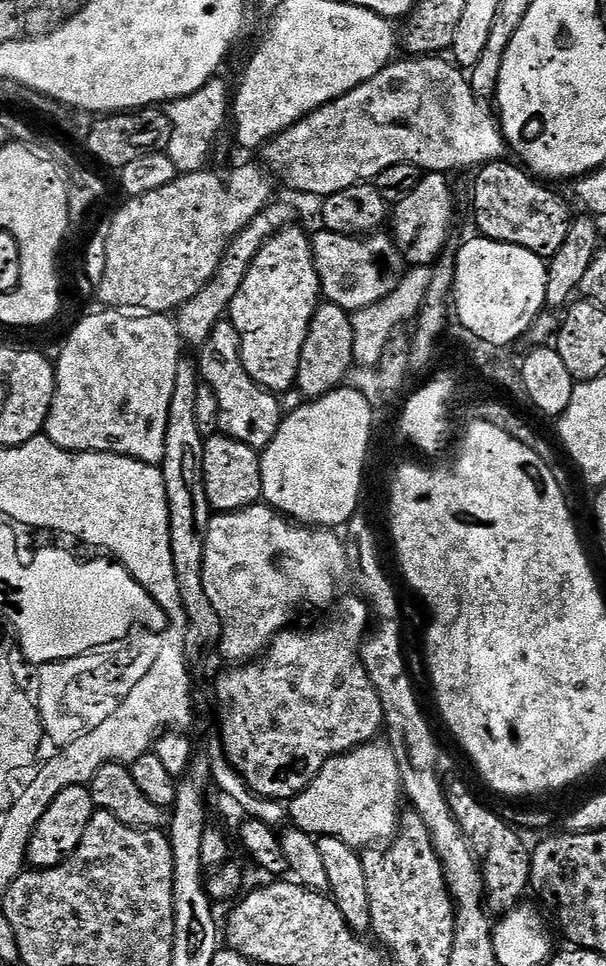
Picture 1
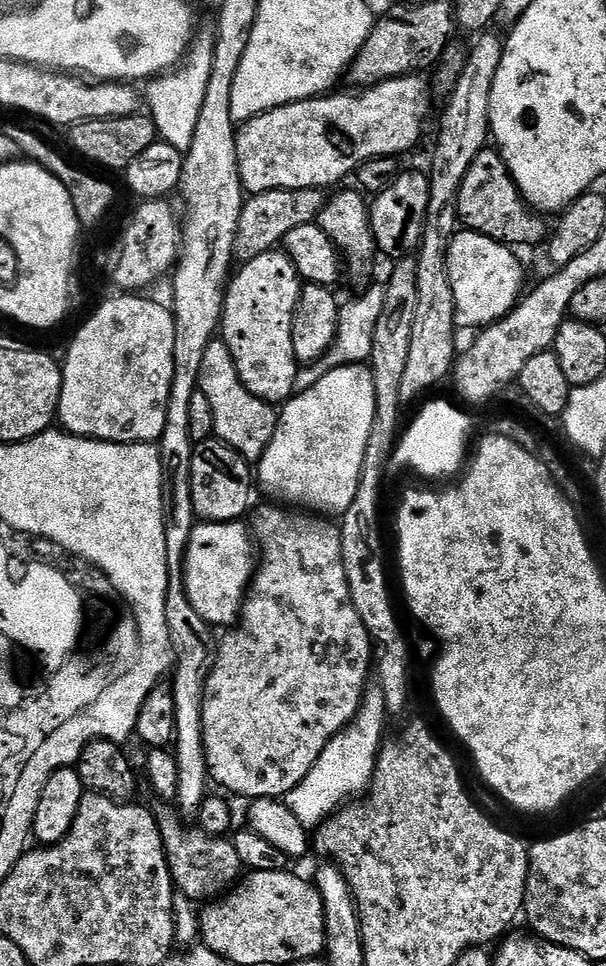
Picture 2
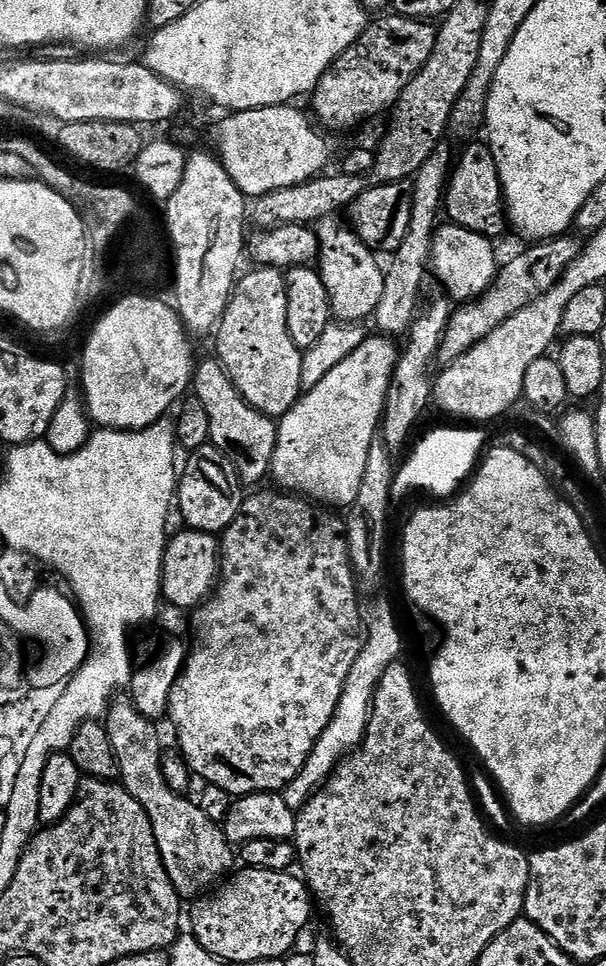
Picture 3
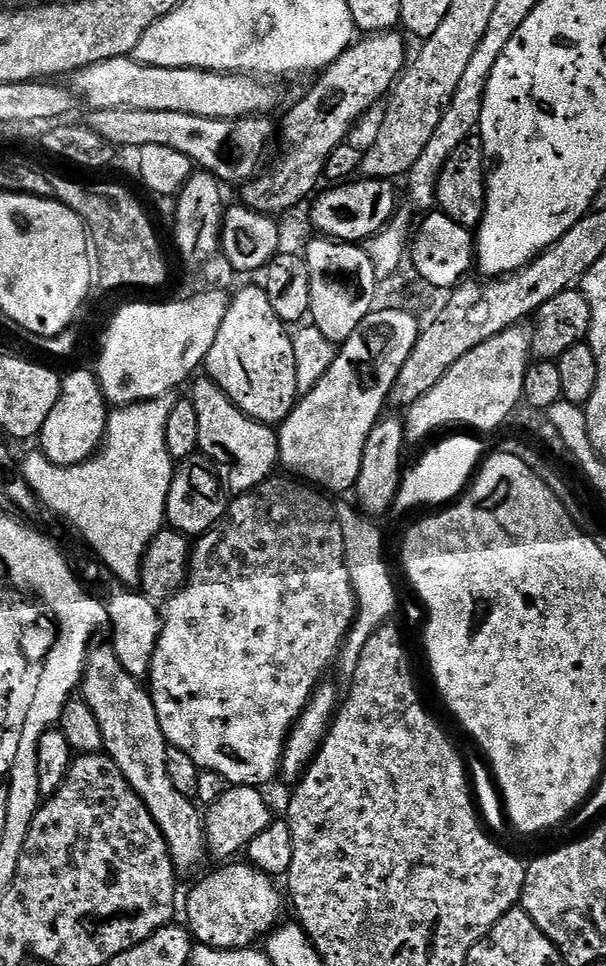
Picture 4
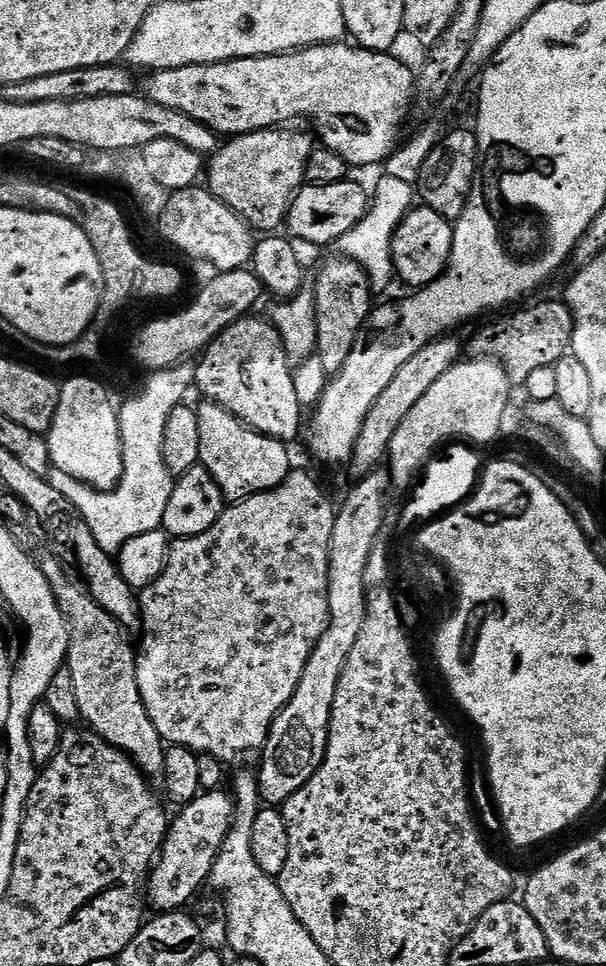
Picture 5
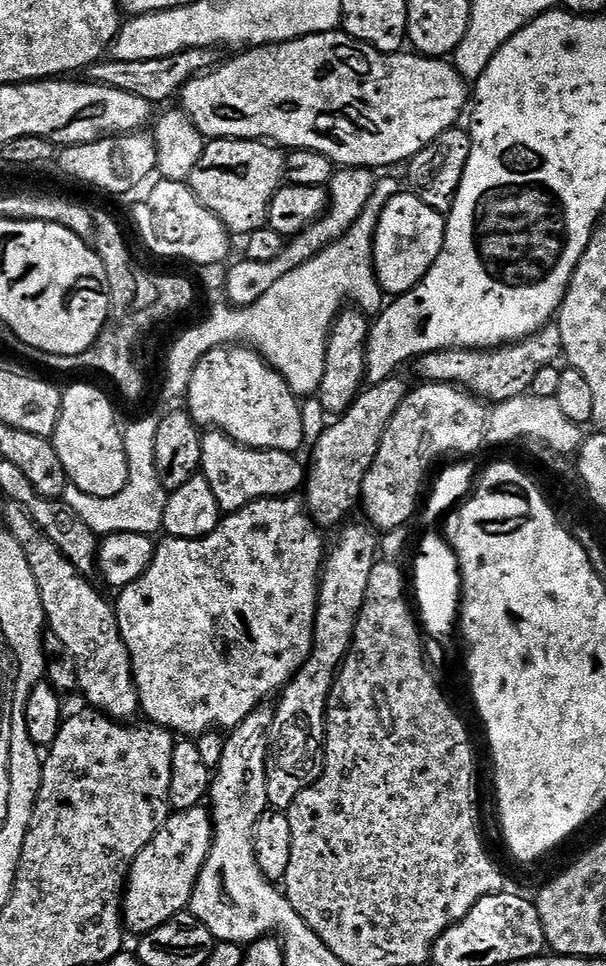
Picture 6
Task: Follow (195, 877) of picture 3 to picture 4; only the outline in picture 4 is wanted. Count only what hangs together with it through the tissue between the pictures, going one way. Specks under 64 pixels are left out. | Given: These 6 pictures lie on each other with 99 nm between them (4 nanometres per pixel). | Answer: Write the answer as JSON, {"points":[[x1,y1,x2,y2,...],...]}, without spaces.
{"points":[[110,646,93,647,89,651,88,663,84,665,82,699,88,703,100,724,103,751,143,802,152,821,160,827,160,833,168,843,173,865,180,870,192,868,200,860,200,851,203,853,206,848,206,824,202,812,199,812,201,809,189,797,180,794,170,782,167,773,170,745,162,734,151,695,140,687,118,662,116,652]]}

